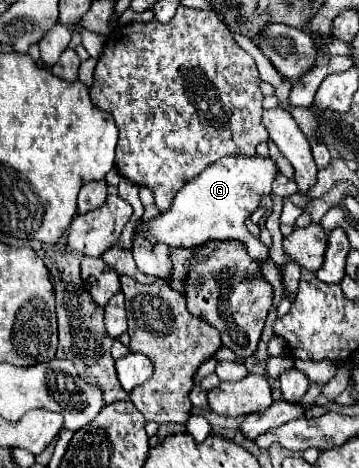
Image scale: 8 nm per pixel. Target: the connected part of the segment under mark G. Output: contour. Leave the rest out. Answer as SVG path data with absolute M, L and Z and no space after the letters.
M231 155L215 161L191 183L187 183L173 199L167 213L159 213L153 221L145 223L151 241L165 243L169 247L195 247L211 239L237 239L247 247L247 253L255 261L263 261L269 249L253 239L245 227L245 221L259 209L261 201L271 193L271 183L279 175L279 167L271 157L243 157Z

